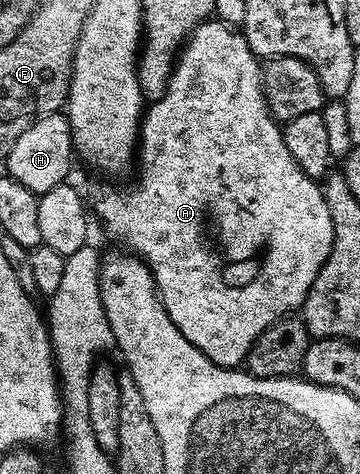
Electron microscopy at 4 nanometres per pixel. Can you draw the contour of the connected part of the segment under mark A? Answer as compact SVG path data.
M209 19L188 36L177 56L172 78L162 99L151 102L143 114L138 138L138 165L139 161L140 178L136 186L133 189L102 190L96 197L96 217L110 236L125 241L132 248L129 250L147 263L152 278L156 280L160 302L166 307L170 319L174 319L174 327L178 327L178 331L182 331L182 335L186 335L186 339L190 339L190 343L194 343L194 347L198 347L198 351L216 365L239 366L247 358L258 335L265 333L275 321L295 314L303 306L318 271L330 255L334 239L324 190L304 174L298 163L294 163L294 155L290 155L286 147L281 126L268 110L268 100L264 98L261 62L250 51L243 32L220 20Z

